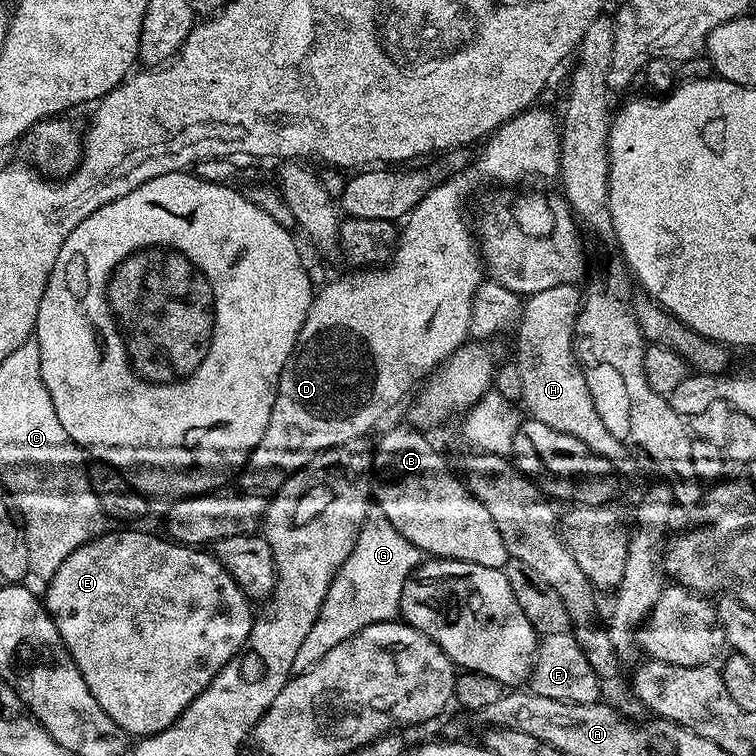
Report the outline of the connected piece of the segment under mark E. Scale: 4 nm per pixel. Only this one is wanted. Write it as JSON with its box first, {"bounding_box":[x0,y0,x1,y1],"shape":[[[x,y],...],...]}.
{"bounding_box":[42,531,254,738],"shape":[[[105,531],[104,535],[86,542],[74,554],[70,554],[70,558],[62,562],[62,566],[58,566],[58,574],[47,581],[48,593],[43,593],[42,596],[45,608],[58,626],[58,634],[62,634],[62,642],[68,647],[68,653],[74,658],[82,678],[86,678],[86,686],[90,686],[90,694],[98,698],[98,706],[102,706],[102,710],[106,710],[106,714],[110,714],[110,718],[114,718],[114,722],[122,726],[122,730],[136,738],[153,736],[156,732],[166,730],[180,717],[186,706],[190,706],[190,702],[194,702],[194,698],[198,698],[198,694],[206,690],[206,686],[222,668],[240,653],[248,641],[254,619],[254,608],[248,597],[211,551],[178,544],[171,538],[161,536],[151,536],[148,532]]]}

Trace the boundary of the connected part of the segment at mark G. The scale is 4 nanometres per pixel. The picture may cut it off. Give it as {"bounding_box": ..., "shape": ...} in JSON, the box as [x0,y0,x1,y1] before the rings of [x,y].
{"bounding_box":[298,502,422,658],"shape":[[[375,502],[369,503],[368,513],[362,522],[362,530],[358,534],[358,542],[354,542],[354,550],[350,550],[350,558],[346,558],[346,562],[342,562],[342,566],[338,570],[338,574],[334,578],[334,582],[330,586],[330,590],[326,590],[326,598],[322,602],[322,606],[318,610],[318,618],[314,622],[314,626],[310,626],[310,634],[306,634],[306,639],[302,641],[302,646],[298,649],[301,658],[319,658],[330,654],[330,650],[334,650],[334,646],[338,646],[342,642],[346,642],[346,638],[350,638],[354,634],[358,634],[358,630],[362,630],[371,624],[378,622],[386,622],[387,620],[395,620],[400,616],[400,599],[402,598],[402,590],[407,586],[408,581],[412,579],[418,565],[421,563],[422,556],[419,551],[413,549],[410,542],[406,542],[406,538],[402,538],[402,534],[398,534],[398,530],[394,530],[394,526],[390,526],[390,518],[386,518],[386,514],[382,514],[382,510]]]}

